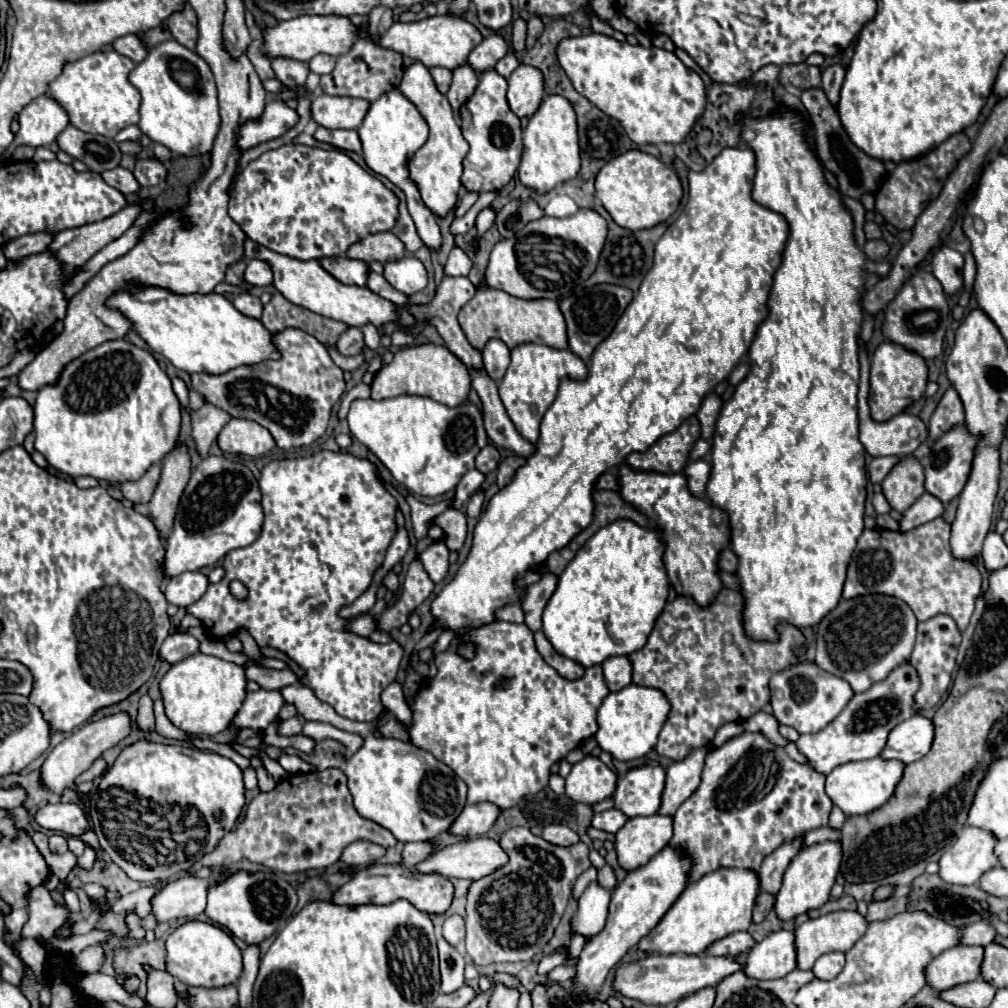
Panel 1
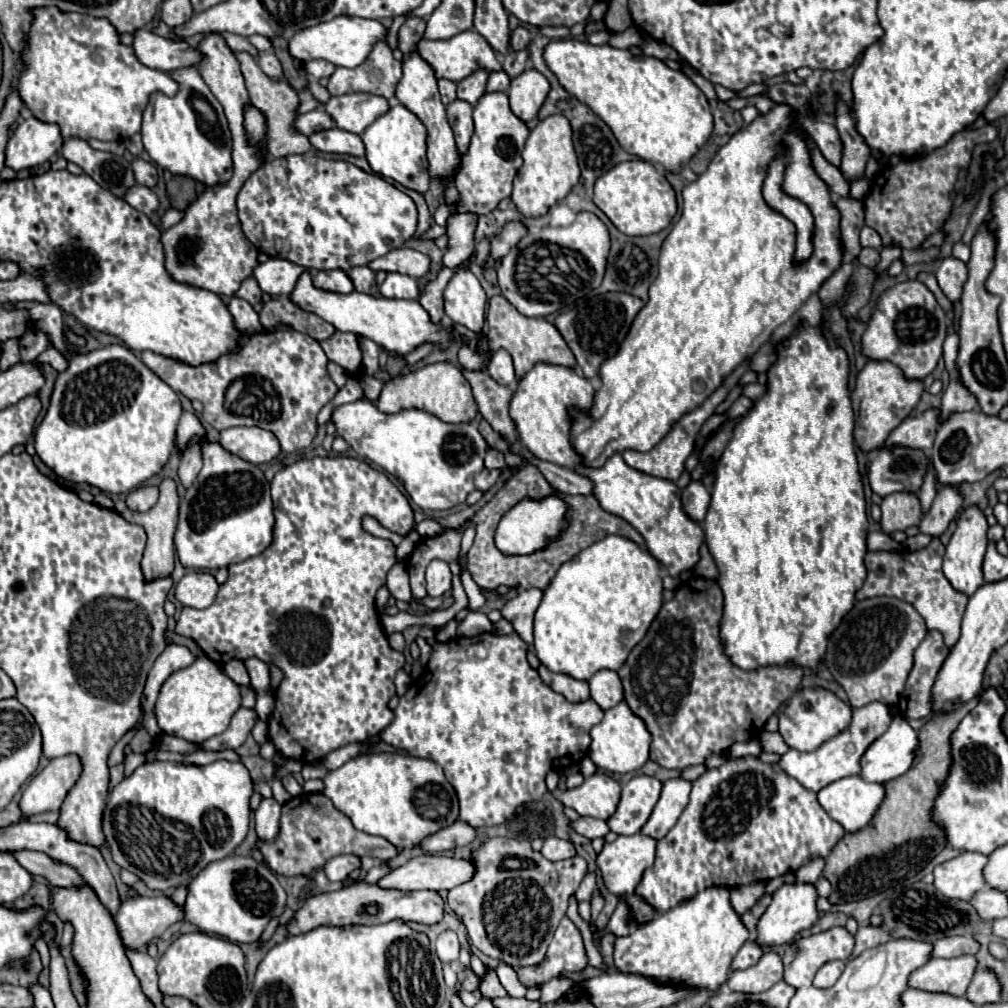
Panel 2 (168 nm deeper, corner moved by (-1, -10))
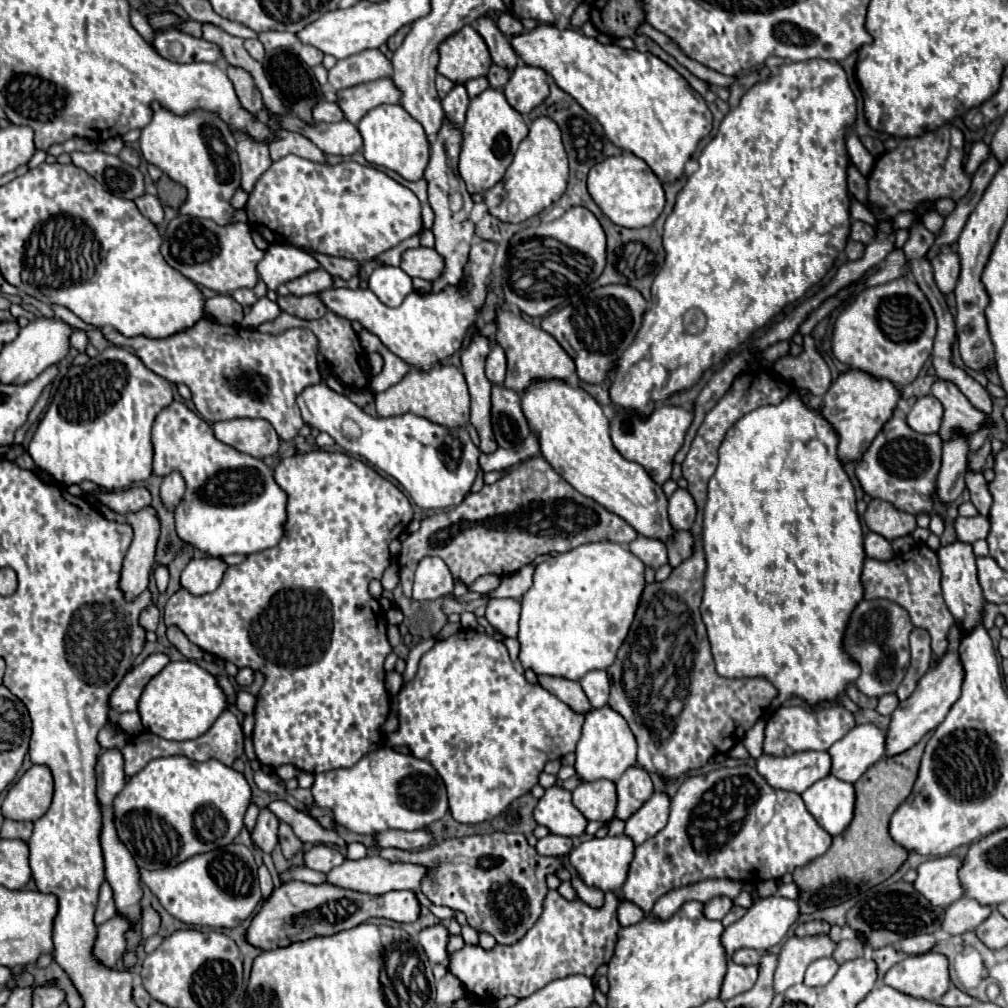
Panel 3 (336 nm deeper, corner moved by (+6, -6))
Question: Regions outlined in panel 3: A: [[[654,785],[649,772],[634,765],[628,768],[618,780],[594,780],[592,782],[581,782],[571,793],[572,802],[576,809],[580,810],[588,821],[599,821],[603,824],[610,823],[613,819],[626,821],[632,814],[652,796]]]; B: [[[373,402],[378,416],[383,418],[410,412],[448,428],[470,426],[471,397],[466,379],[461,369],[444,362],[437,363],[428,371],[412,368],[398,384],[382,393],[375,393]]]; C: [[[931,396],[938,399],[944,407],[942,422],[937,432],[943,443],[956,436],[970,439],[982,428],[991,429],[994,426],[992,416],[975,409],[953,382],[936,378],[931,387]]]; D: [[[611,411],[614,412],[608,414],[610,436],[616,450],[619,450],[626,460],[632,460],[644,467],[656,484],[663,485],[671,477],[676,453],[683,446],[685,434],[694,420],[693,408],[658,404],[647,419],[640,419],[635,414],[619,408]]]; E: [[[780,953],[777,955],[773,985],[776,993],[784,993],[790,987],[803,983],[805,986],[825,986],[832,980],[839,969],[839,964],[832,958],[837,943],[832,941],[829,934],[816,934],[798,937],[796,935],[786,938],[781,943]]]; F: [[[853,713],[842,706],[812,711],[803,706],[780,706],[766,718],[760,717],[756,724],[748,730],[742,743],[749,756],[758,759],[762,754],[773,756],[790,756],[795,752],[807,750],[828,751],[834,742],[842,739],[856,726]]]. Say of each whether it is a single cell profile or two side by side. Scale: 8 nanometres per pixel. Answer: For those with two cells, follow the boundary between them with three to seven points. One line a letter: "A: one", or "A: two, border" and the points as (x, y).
A: two, border (615, 781), (616, 802), (613, 818)
B: one
C: one
D: one
E: two, border (831, 957), (825, 956), (815, 959), (805, 970), (803, 982)
F: two, border (766, 718), (762, 742), (764, 752)

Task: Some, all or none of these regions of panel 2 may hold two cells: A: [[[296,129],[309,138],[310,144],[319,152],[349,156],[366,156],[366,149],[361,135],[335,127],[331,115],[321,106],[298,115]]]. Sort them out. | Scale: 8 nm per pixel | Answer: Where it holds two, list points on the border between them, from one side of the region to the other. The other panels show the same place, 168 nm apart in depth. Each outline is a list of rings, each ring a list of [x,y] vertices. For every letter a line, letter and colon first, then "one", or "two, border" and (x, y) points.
A: two, border (334, 127), (319, 130), (307, 136)

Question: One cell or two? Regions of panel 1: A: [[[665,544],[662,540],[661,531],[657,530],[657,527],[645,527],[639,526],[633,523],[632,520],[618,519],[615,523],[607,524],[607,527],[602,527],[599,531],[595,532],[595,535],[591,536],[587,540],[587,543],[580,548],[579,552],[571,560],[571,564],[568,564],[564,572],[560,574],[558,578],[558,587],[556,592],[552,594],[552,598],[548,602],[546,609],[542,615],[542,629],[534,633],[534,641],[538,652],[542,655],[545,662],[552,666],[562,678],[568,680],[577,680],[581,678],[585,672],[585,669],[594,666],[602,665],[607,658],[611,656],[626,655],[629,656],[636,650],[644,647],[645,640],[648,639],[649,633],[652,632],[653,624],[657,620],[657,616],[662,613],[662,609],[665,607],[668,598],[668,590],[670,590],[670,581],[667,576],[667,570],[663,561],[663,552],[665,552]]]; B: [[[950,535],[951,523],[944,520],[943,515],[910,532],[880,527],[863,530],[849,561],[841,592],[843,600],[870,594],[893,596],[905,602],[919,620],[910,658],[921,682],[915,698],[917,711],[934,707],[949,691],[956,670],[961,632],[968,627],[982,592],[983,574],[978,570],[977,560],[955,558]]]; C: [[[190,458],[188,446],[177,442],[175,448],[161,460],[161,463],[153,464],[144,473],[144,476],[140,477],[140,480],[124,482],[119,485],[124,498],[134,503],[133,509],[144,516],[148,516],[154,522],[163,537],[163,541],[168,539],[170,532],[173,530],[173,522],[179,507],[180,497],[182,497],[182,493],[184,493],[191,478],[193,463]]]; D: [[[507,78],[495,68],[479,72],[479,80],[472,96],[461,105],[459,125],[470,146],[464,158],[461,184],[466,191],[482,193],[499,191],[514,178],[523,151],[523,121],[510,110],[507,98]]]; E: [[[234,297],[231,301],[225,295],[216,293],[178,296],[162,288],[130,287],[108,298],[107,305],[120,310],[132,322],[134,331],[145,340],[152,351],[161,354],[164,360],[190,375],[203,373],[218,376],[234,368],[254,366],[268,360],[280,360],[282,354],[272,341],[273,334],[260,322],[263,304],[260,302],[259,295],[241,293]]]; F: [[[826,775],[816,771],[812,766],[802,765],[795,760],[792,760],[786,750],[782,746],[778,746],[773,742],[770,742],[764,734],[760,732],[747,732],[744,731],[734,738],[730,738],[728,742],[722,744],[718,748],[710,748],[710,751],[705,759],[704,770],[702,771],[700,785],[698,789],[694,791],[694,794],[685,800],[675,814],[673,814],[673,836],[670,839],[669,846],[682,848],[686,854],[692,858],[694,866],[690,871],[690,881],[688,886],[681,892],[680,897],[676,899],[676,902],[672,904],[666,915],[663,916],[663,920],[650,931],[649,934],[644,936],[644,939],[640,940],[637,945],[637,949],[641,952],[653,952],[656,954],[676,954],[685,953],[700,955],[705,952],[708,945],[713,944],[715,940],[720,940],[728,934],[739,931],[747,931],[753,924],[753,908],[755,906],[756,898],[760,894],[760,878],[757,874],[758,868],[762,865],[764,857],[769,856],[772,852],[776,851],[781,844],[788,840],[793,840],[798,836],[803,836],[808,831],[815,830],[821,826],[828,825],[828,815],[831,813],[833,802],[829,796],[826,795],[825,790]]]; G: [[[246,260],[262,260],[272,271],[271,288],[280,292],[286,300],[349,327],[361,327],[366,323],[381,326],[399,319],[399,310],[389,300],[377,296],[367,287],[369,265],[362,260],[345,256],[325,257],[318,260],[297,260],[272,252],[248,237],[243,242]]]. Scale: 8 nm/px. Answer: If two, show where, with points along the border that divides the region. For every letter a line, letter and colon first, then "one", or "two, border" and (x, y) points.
A: two, border (542, 629), (551, 645), (557, 651), (577, 661), (585, 668)
B: two, border (919, 621), (928, 619), (937, 613), (947, 613), (961, 631)
C: two, border (160, 464), (160, 475), (150, 499), (134, 505)
D: one
E: two, border (233, 301), (233, 305), (245, 315), (259, 320)
F: two, border (756, 871), (744, 867), (720, 867), (689, 883)
G: two, border (319, 261), (330, 274), (343, 283), (366, 287)

